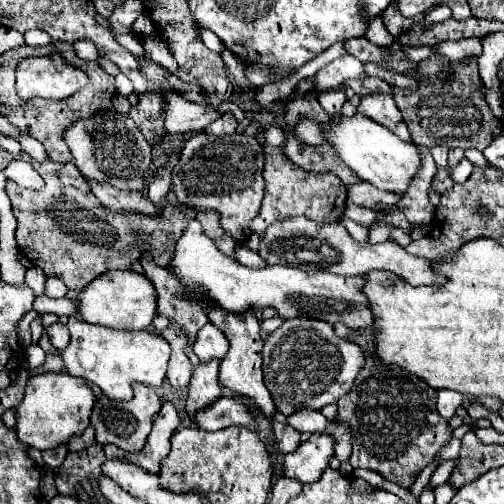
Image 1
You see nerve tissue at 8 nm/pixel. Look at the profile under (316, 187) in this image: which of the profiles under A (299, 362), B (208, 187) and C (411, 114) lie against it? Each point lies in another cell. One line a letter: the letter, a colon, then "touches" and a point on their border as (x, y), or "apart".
A: apart
B: touches (264, 185)
C: apart

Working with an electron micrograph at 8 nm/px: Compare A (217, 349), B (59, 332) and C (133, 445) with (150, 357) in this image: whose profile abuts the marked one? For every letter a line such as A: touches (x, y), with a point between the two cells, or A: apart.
A: apart
B: touches (70, 337)
C: touches (130, 391)

